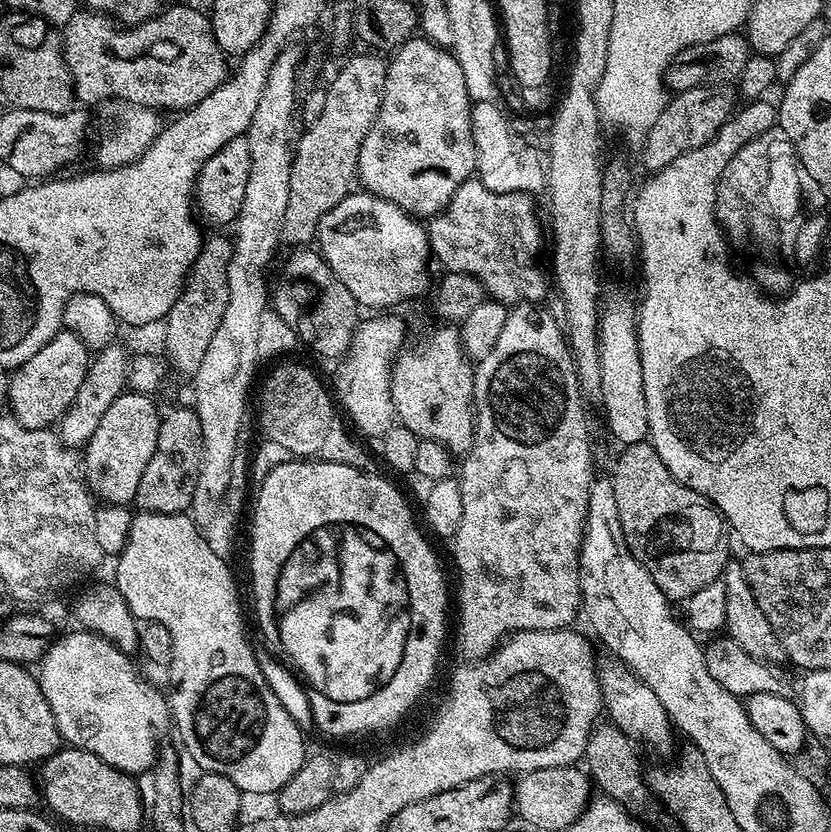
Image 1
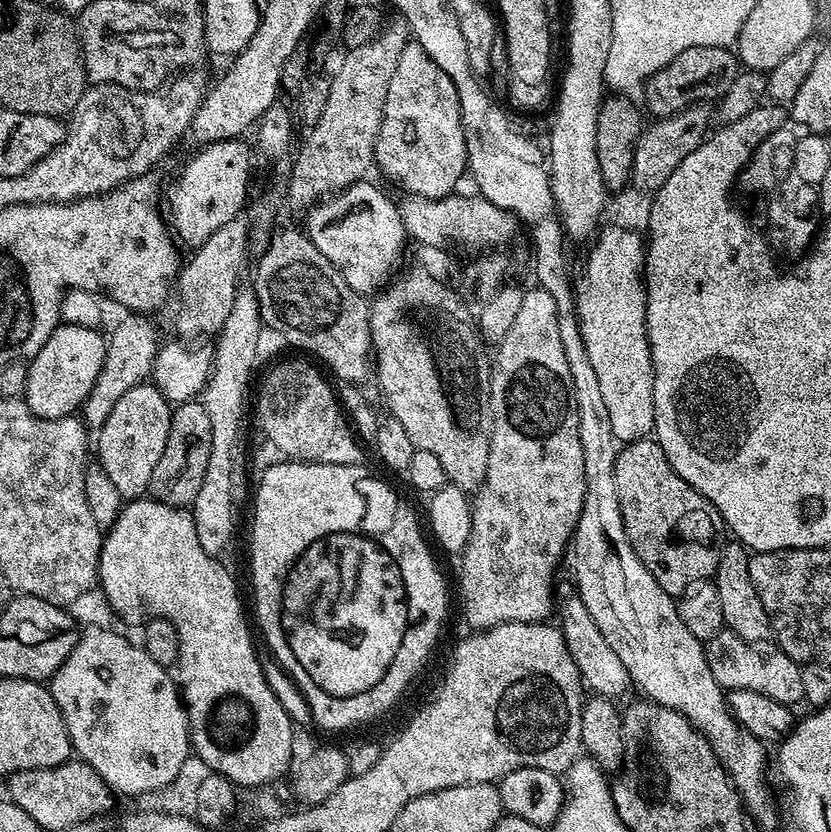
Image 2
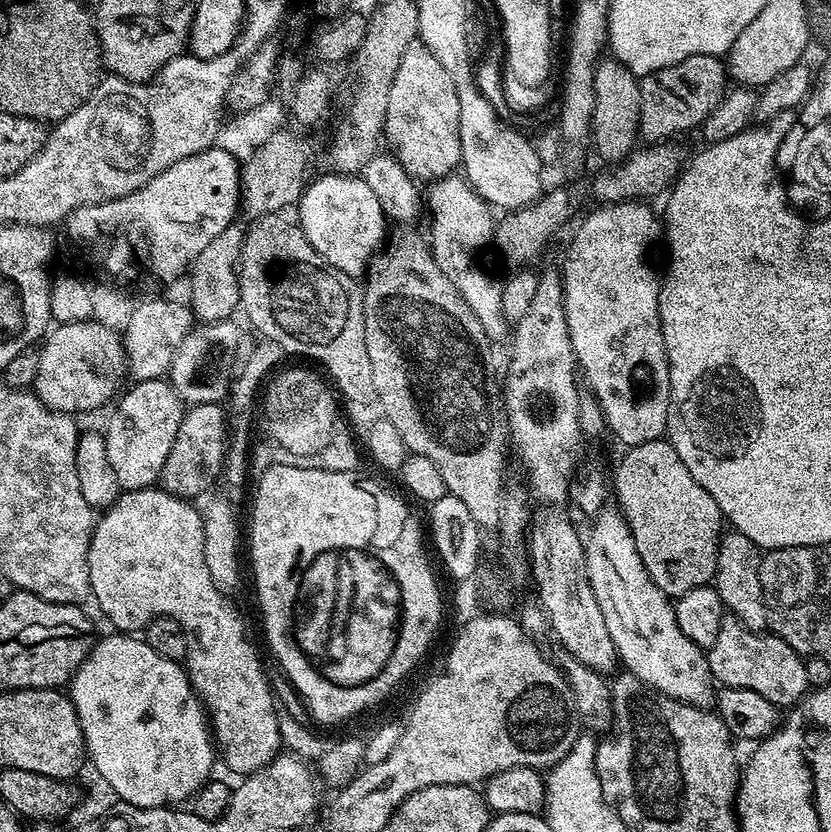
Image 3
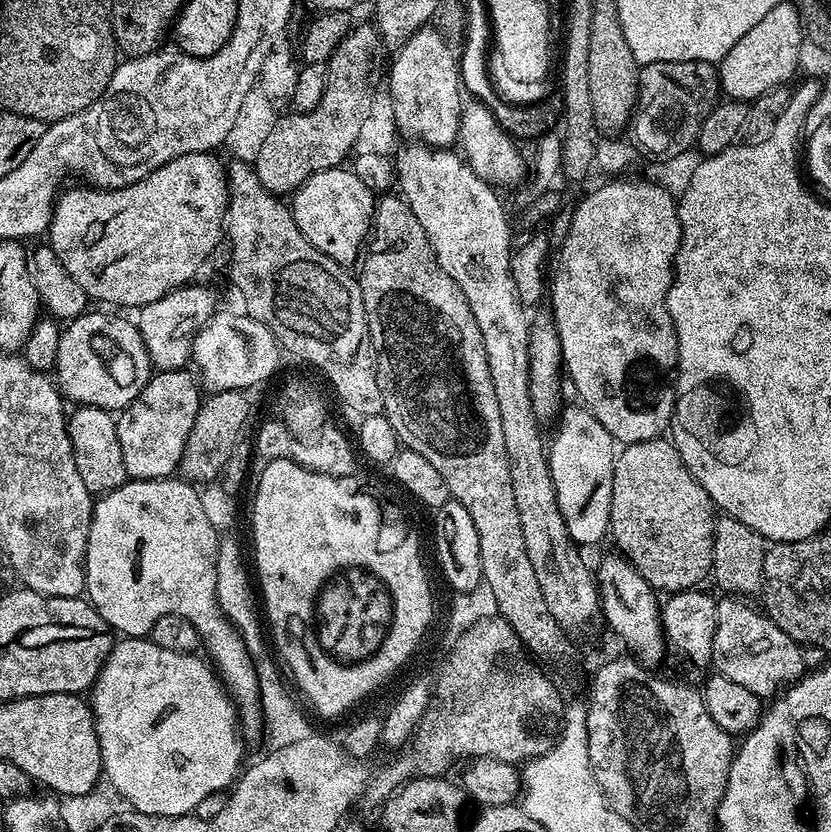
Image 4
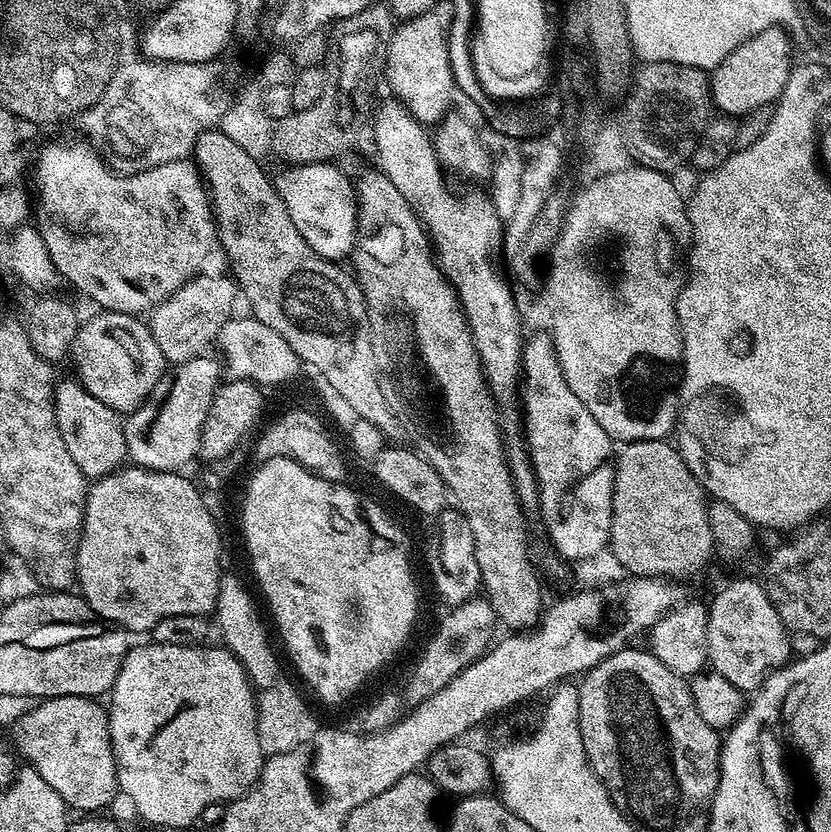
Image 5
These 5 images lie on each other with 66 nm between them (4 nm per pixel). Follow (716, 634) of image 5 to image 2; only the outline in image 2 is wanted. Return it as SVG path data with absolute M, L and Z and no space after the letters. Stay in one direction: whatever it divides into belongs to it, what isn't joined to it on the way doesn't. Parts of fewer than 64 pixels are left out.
M722 631L714 634L704 644L706 662L710 666L710 674L728 692L734 690L754 690L754 694L766 694L766 698L774 698L774 702L782 702L796 706L804 700L801 665L791 660L787 654L779 650L763 652L751 640L744 640L736 632Z

